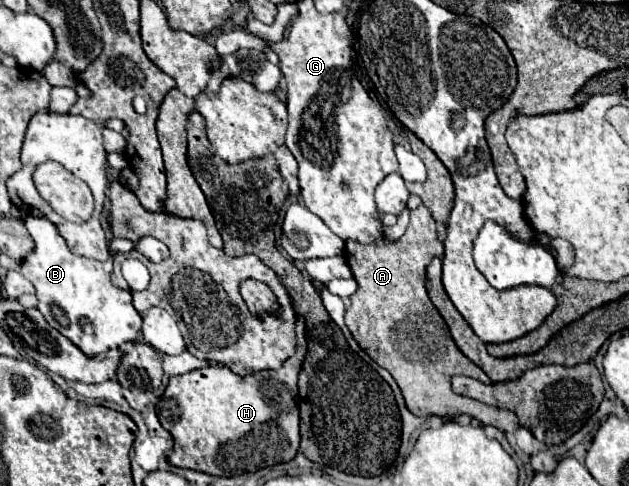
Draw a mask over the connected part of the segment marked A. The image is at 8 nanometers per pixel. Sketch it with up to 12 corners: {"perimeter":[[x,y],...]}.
{"perimeter":[[430,210],[400,240],[346,240],[346,326],[416,416],[516,414],[460,396],[492,382],[426,294],[444,254]]}

